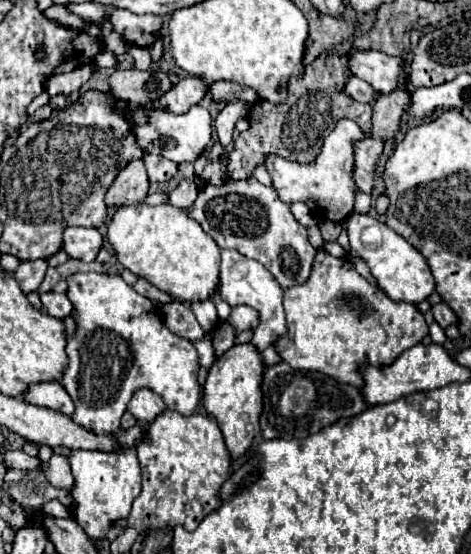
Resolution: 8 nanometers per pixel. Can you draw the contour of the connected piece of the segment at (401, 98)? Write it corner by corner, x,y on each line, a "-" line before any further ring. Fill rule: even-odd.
397,89
393,93
379,95
373,103
371,135
379,141
393,139
397,135
397,129
399,129
407,103
409,103
409,93
405,89

